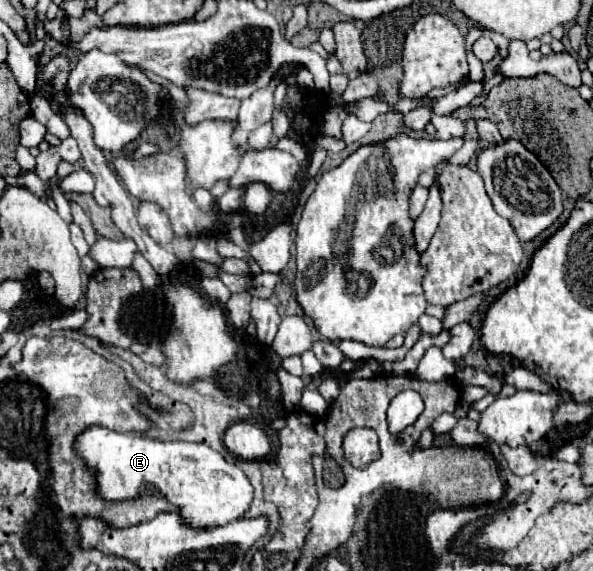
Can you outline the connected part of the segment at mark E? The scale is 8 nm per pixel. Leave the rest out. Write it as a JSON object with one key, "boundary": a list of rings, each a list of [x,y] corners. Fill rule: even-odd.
{"boundary":[[[92,426],[84,430],[74,444],[76,452],[80,458],[92,466],[98,468],[98,494],[106,500],[130,500],[134,496],[140,496],[144,484],[156,486],[172,504],[180,508],[180,514],[184,522],[192,528],[214,528],[214,526],[224,526],[230,524],[232,520],[242,518],[242,514],[248,510],[252,498],[254,498],[254,488],[248,480],[248,476],[232,462],[226,462],[220,452],[212,450],[206,444],[200,442],[162,442],[154,438],[144,438],[144,436],[134,436],[134,434],[122,434],[114,432],[102,426]]]}

